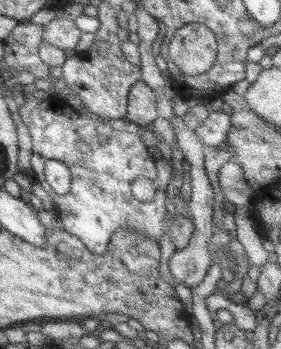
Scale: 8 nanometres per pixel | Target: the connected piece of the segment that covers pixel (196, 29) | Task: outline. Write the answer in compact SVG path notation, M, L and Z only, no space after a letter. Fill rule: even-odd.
M199 23L181 26L168 45L170 59L187 76L199 76L209 70L217 54L216 35Z

